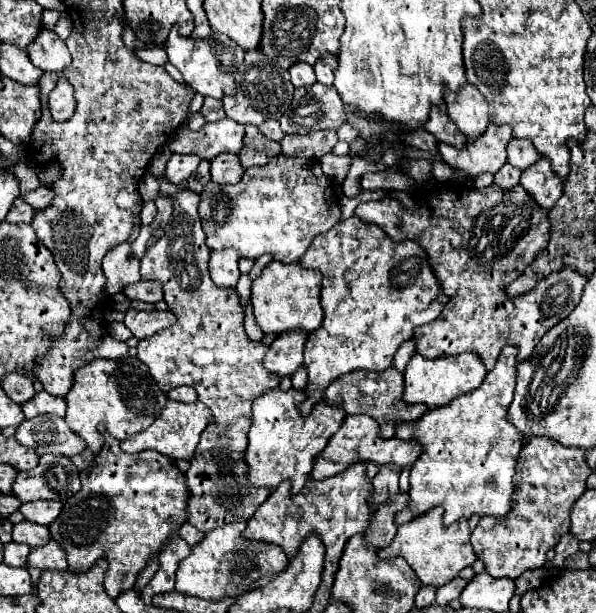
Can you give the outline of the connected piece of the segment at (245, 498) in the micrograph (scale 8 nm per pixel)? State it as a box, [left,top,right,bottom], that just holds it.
[138,144,280,534]

